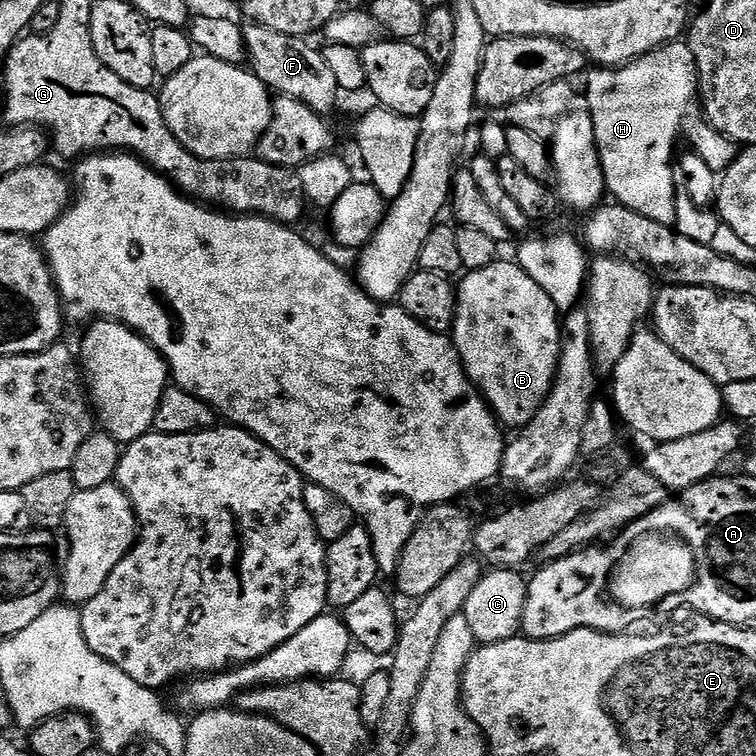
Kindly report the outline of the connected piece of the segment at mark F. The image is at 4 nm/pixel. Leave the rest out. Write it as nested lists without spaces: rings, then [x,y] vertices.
[[[249,23],[243,29],[246,60],[250,70],[276,94],[287,94],[306,102],[315,112],[328,114],[336,104],[338,89],[334,73],[326,66],[326,58],[319,47],[308,44],[303,36],[280,34],[261,24]]]

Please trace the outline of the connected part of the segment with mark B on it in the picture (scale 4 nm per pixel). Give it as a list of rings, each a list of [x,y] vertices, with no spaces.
[[[497,262],[486,266],[482,270],[468,272],[458,284],[458,291],[456,293],[456,320],[453,322],[450,329],[450,336],[456,345],[456,353],[460,355],[460,361],[464,363],[464,373],[472,379],[480,395],[487,400],[488,406],[492,409],[496,419],[500,421],[505,429],[513,428],[513,430],[519,430],[525,428],[534,418],[534,414],[538,414],[538,410],[548,401],[552,383],[556,380],[556,372],[560,369],[562,316],[554,306],[550,294],[546,294],[546,290],[542,290],[542,286],[538,286],[538,282],[534,282],[534,278],[530,278],[530,274],[526,274],[522,271],[519,263],[516,262],[512,262],[512,264]]]

